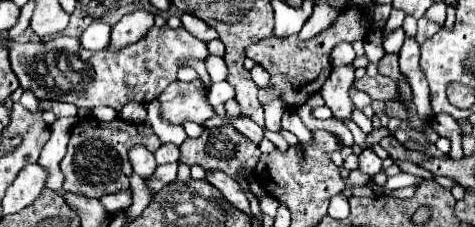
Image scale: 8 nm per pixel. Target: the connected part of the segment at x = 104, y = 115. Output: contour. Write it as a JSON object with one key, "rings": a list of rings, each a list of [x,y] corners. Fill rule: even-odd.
{"rings":[[[106,106],[95,107],[92,109],[92,116],[100,122],[110,123],[118,117],[119,113]]]}

